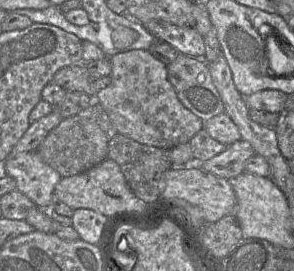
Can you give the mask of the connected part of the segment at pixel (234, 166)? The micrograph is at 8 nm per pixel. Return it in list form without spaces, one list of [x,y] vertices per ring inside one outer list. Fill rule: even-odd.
[[[238,140],[220,154],[203,161],[201,168],[218,177],[231,180],[244,172],[245,162],[253,155],[255,151],[251,144]]]

